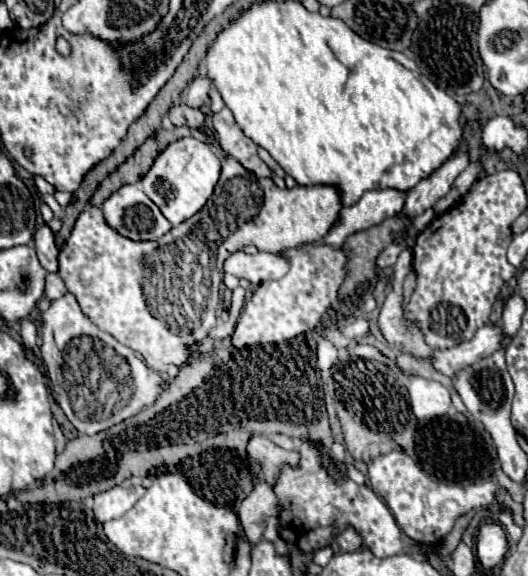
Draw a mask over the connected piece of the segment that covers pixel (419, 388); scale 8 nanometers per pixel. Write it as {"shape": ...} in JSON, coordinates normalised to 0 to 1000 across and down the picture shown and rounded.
{"shape":[[[799,655],[784,658],[773,668],[773,682],[777,682],[780,714],[792,727],[837,724],[856,707],[848,675],[826,661],[814,661],[814,658],[799,658]]]}

